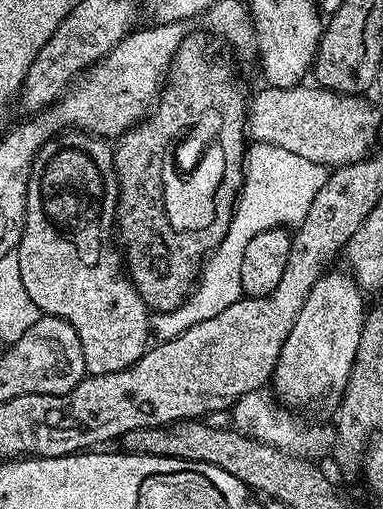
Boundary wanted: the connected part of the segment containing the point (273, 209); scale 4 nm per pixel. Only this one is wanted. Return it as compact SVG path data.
M257 143L249 146L244 158L244 176L242 179L242 192L238 194L238 200L234 206L234 214L230 220L228 231L224 239L216 248L210 250L200 270L200 276L190 294L180 308L163 313L154 313L152 317L152 333L155 338L170 341L176 335L188 331L188 327L196 327L196 323L204 323L204 319L212 319L212 315L220 315L224 307L232 307L243 297L243 292L238 283L238 260L244 255L244 247L260 235L260 231L268 231L279 227L296 227L308 215L308 207L312 207L312 199L316 199L316 191L324 187L328 176L327 166L300 167L294 169L300 177L292 179L292 197L280 199L280 193L260 191L258 185L258 163L264 165L264 161L272 161L268 157L278 155L276 151L270 151L270 145Z

